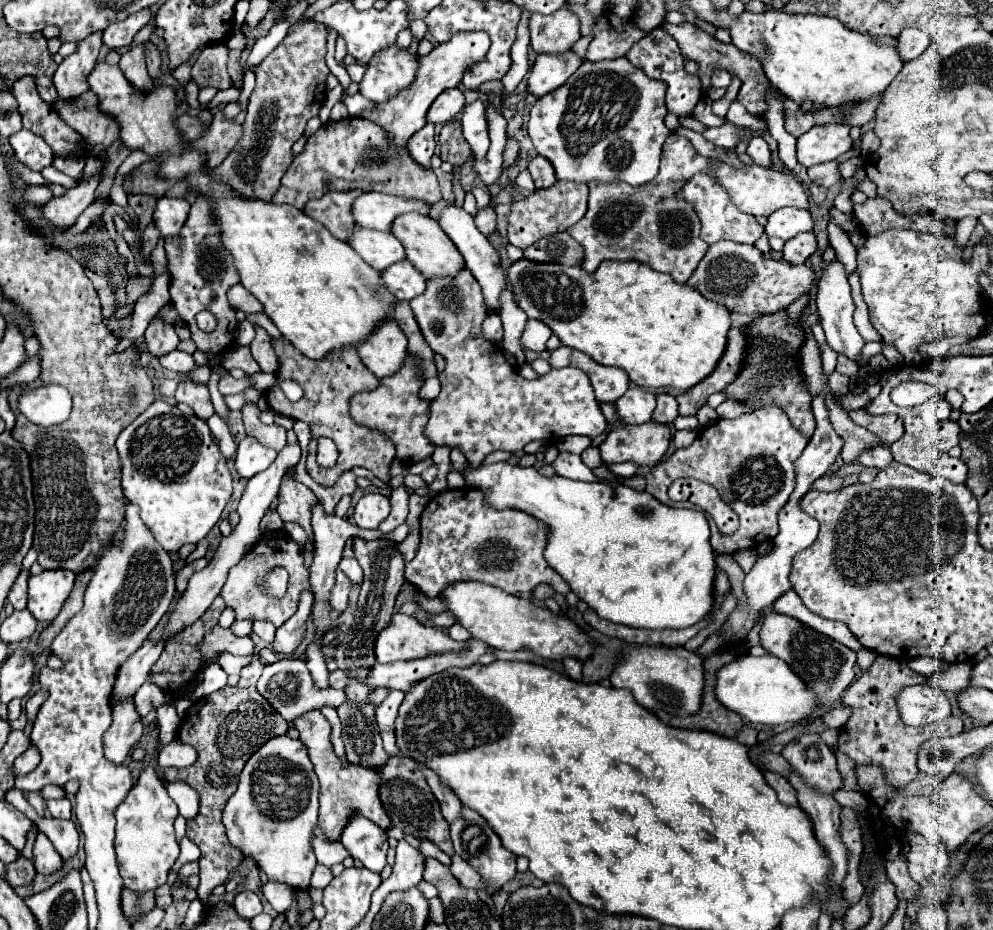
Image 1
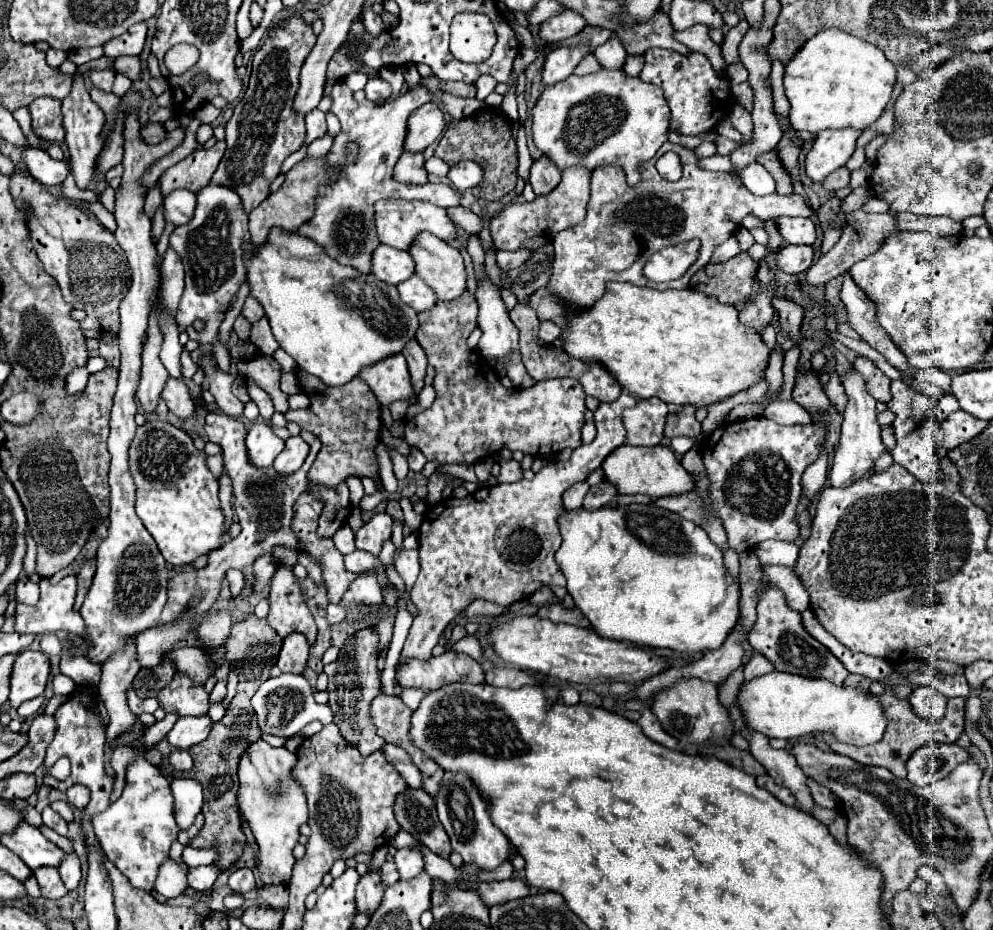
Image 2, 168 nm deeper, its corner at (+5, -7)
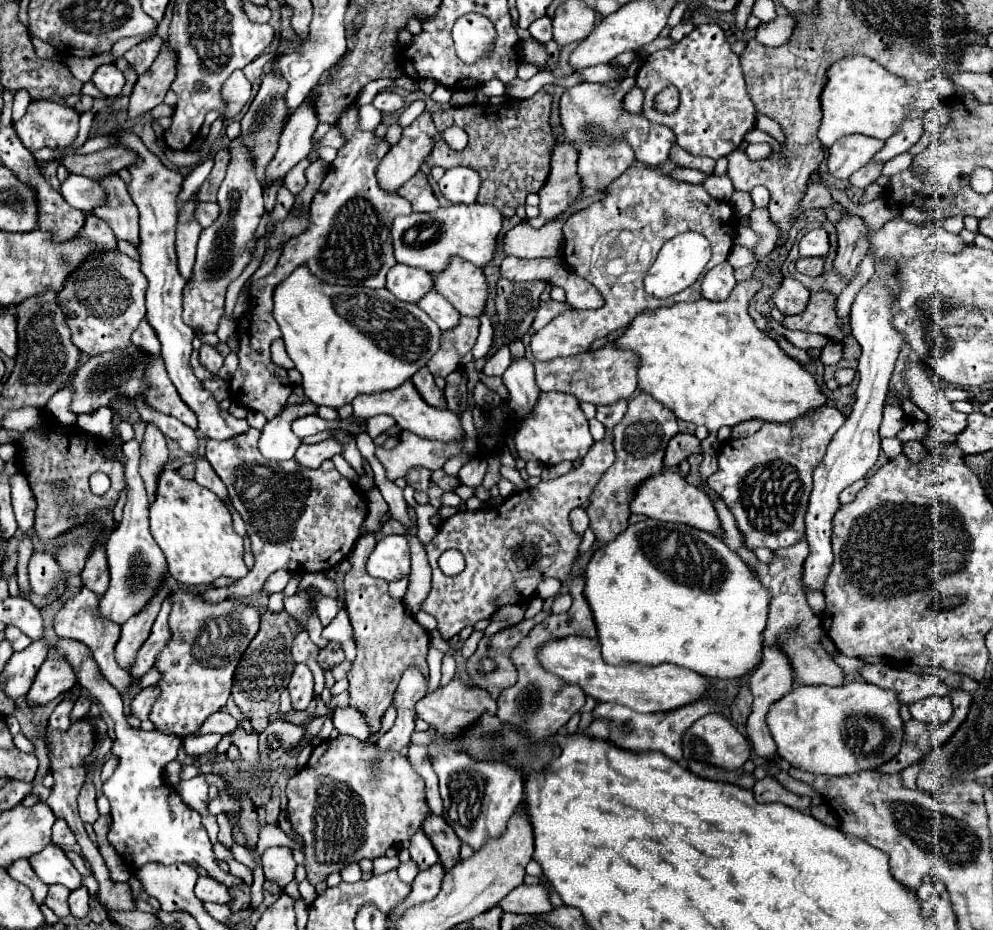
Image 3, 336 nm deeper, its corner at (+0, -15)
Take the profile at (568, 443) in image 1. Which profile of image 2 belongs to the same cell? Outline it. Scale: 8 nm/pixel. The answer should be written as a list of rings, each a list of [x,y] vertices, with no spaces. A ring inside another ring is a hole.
[[[586,410],[586,423],[582,428],[582,443],[588,444],[592,442],[596,433],[596,427],[593,422],[593,413],[590,410]]]

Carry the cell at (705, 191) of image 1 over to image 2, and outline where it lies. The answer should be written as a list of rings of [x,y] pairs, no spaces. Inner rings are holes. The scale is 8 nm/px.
[[[730,235],[726,241],[722,241],[720,245],[714,247],[714,253],[712,253],[712,263],[722,263],[730,257],[734,257],[736,253],[740,251],[740,243],[736,239],[736,235]]]

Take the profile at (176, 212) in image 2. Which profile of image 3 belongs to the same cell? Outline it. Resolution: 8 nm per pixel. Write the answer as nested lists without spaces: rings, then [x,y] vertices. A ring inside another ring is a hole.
[[[197,203],[195,219],[201,223],[201,227],[209,227],[219,217],[219,203]]]

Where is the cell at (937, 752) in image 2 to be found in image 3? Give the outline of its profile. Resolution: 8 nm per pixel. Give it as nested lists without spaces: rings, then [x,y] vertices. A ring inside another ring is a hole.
[[[919,763],[907,767],[901,771],[901,779],[903,779],[903,787],[907,789],[915,789],[915,781],[917,781],[917,775],[919,775]]]

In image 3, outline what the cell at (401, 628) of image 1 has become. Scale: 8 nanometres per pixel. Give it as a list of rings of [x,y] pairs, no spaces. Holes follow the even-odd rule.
[[[457,677],[447,687],[441,687],[435,693],[425,695],[417,703],[417,715],[423,721],[427,721],[431,727],[435,727],[439,735],[443,735],[445,739],[451,739],[451,741],[461,737],[469,727],[473,727],[483,713],[495,715],[497,713],[497,703],[483,689],[473,689],[465,683],[461,683]]]

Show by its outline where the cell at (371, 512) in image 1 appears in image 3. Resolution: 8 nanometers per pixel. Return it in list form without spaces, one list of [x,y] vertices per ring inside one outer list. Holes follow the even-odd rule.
[[[389,535],[377,543],[373,553],[367,559],[367,573],[371,577],[381,577],[387,583],[397,581],[409,575],[409,545],[407,539],[401,535]]]

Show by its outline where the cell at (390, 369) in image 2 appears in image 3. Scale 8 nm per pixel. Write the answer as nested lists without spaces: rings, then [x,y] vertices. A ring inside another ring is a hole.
[[[403,383],[403,387],[397,387],[395,391],[387,391],[383,395],[359,395],[359,399],[355,399],[353,403],[353,415],[361,417],[361,419],[369,419],[381,413],[387,413],[391,417],[395,417],[397,425],[405,431],[411,431],[423,439],[431,439],[431,441],[441,441],[441,443],[457,443],[465,437],[465,431],[461,427],[459,415],[447,411],[435,411],[435,407],[427,407],[427,403],[423,403],[423,399],[419,399],[419,393],[415,391],[413,383]]]

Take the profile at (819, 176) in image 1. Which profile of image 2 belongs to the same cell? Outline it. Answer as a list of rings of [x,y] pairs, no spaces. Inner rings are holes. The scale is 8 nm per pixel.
[[[840,167],[822,181],[822,187],[828,191],[838,191],[838,189],[844,189],[848,181],[850,181],[850,171],[846,167]]]

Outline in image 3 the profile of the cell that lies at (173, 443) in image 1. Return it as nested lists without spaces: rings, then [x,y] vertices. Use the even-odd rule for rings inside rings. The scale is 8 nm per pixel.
[[[171,461],[159,479],[159,493],[149,509],[149,517],[151,535],[167,559],[171,577],[183,585],[199,587],[211,585],[217,577],[241,579],[247,575],[249,569],[243,561],[243,539],[233,531],[231,513],[215,499],[215,493],[199,487],[195,481],[179,477],[171,467]]]

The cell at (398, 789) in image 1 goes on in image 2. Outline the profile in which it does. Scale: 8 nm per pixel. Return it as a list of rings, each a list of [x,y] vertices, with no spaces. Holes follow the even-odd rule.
[[[408,787],[404,793],[396,795],[394,815],[398,825],[408,831],[414,839],[424,843],[436,855],[448,859],[450,855],[450,839],[438,821],[436,803],[422,789]]]

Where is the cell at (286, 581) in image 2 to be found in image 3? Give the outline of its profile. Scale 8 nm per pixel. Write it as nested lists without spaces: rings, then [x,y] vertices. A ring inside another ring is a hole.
[[[303,631],[303,633],[299,633],[295,637],[291,653],[293,653],[295,663],[305,663],[313,671],[313,677],[315,677],[315,697],[319,697],[321,691],[323,691],[323,687],[325,687],[325,675],[323,675],[323,669],[317,663],[319,647],[309,639],[307,631]]]

